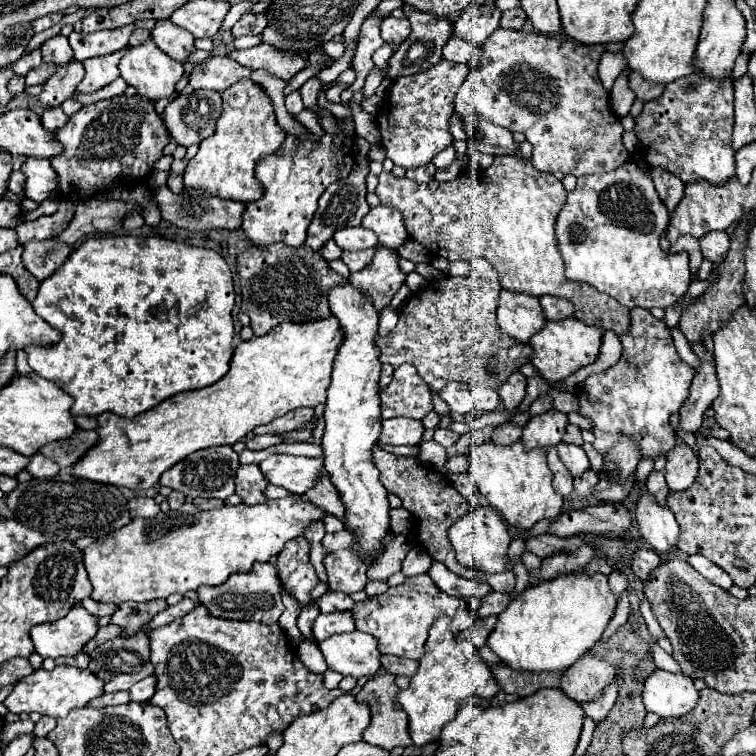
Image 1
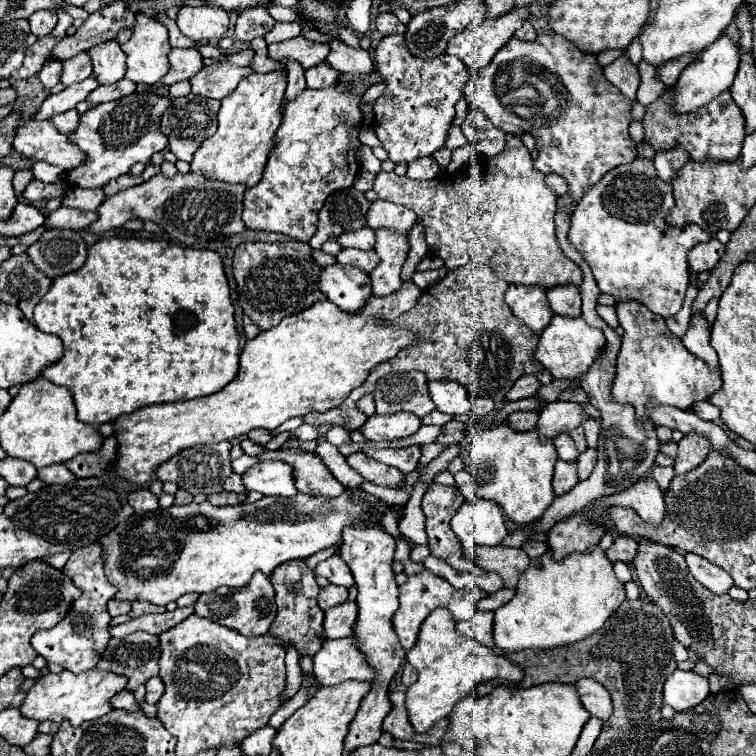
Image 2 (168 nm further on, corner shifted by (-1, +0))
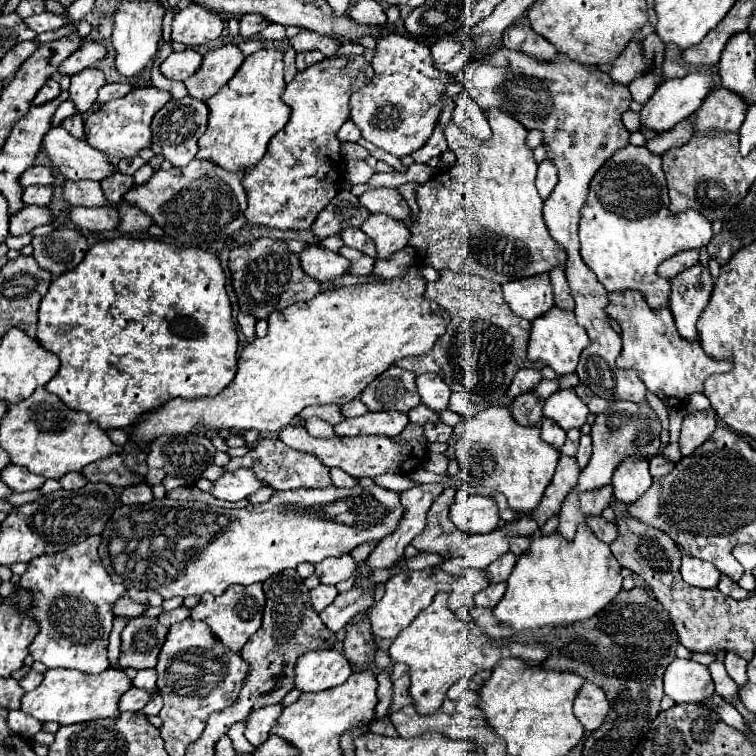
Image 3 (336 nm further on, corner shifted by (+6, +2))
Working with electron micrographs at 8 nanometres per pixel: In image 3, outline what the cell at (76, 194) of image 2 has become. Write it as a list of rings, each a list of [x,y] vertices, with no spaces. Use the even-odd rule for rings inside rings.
[[[122,206],[118,210],[120,210],[121,218],[118,230],[122,230],[122,232],[146,232],[154,224],[154,220],[148,214],[144,214],[142,210],[138,210],[136,206],[132,206],[132,208]]]

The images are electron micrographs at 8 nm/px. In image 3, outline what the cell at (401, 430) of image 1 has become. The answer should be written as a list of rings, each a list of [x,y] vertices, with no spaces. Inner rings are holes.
[[[366,412],[358,418],[346,418],[334,426],[338,436],[360,436],[360,434],[378,434],[378,436],[396,436],[408,424],[408,416],[402,412]]]

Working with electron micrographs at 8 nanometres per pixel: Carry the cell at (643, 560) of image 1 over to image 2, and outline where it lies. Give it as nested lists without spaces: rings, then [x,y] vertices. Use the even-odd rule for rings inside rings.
[[[619,536],[613,546],[607,550],[607,556],[611,562],[617,562],[617,560],[623,560],[625,564],[631,564],[633,562],[633,556],[637,554],[637,540],[633,538],[627,538],[627,536]]]

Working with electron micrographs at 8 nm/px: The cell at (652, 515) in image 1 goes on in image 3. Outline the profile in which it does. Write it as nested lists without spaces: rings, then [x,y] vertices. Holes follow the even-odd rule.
[[[624,458],[612,478],[614,498],[624,504],[636,502],[650,488],[650,484],[652,476],[648,472],[646,458]]]

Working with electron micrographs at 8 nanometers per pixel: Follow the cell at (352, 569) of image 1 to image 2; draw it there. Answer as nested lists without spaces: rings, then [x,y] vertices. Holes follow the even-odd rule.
[[[333,554],[331,558],[327,558],[325,562],[319,562],[317,568],[315,568],[315,574],[319,576],[325,576],[331,584],[337,584],[337,586],[345,586],[345,588],[351,588],[355,584],[353,580],[353,574],[349,570],[349,566],[341,560],[339,554]]]

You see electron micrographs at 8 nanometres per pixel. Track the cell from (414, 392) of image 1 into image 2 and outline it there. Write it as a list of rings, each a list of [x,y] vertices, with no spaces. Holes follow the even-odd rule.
[[[405,372],[391,374],[379,380],[375,388],[375,406],[379,416],[395,412],[411,412],[423,416],[435,410],[433,400],[429,398],[429,386],[423,372]]]

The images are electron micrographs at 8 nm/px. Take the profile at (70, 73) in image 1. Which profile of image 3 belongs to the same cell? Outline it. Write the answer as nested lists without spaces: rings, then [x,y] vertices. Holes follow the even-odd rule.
[[[86,40],[72,56],[68,56],[62,64],[60,64],[60,74],[76,74],[76,72],[82,72],[90,66],[94,66],[98,60],[106,58],[106,46],[102,42],[96,42],[96,40]]]

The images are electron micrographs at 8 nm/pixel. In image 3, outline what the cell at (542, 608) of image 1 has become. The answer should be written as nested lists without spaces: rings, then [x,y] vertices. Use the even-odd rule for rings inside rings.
[[[582,522],[574,540],[562,538],[558,532],[548,536],[530,536],[530,548],[518,558],[510,578],[508,590],[494,616],[512,626],[514,632],[526,628],[572,624],[600,612],[622,590],[622,566],[610,552],[610,546],[594,536]]]

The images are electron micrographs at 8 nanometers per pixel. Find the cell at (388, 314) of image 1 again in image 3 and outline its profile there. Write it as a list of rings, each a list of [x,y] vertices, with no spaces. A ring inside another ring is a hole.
[[[410,266],[404,276],[380,282],[380,284],[356,284],[316,294],[308,302],[296,302],[286,310],[272,312],[268,318],[268,336],[256,338],[246,344],[238,358],[236,378],[218,394],[206,398],[174,398],[164,408],[158,408],[142,418],[132,430],[132,440],[138,444],[154,440],[164,434],[188,434],[192,428],[208,430],[258,430],[278,432],[288,426],[306,406],[312,404],[346,404],[362,394],[362,390],[378,378],[384,370],[406,356],[420,356],[432,350],[436,340],[446,332],[450,322],[448,312],[433,300],[424,298],[426,280],[418,266]]]

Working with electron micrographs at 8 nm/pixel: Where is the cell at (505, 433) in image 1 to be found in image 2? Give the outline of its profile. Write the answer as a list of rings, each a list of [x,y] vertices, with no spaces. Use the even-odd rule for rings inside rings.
[[[513,412],[513,414],[507,418],[507,424],[509,424],[515,432],[527,432],[527,430],[533,430],[533,428],[535,428],[537,418],[539,418],[537,412]]]

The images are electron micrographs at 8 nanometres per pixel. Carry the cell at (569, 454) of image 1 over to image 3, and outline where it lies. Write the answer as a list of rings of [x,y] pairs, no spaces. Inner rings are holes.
[[[542,418],[542,440],[552,444],[554,448],[562,448],[562,444],[566,440],[566,432],[560,426],[556,426],[556,422]]]

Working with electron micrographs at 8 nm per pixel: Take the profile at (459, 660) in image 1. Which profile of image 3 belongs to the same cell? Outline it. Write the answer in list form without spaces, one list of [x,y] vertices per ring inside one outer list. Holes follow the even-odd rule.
[[[440,592],[428,608],[424,608],[416,620],[400,632],[400,636],[392,642],[388,654],[394,662],[404,662],[410,668],[410,694],[414,706],[420,714],[434,714],[444,698],[448,688],[462,676],[474,676],[482,670],[492,670],[504,658],[522,658],[528,662],[544,662],[548,658],[548,650],[544,646],[530,646],[530,644],[496,644],[488,638],[476,624],[466,624],[460,620],[456,612],[448,608],[448,594]]]

